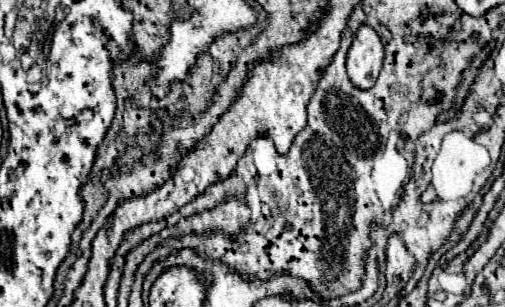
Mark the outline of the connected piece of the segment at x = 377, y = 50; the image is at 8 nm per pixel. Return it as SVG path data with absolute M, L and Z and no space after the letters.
M363 25L347 53L347 73L357 89L371 89L383 65L383 45L373 29Z

